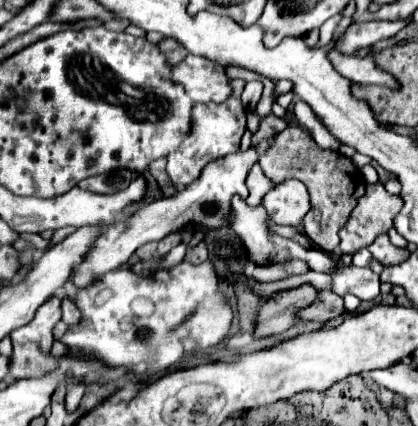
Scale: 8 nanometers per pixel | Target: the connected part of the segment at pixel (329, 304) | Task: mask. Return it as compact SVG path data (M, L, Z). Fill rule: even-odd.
M318 292L318 300L314 304L310 304L308 308L304 308L300 312L300 318L324 324L324 322L328 322L332 318L338 318L342 314L346 314L346 308L344 308L344 300L338 294Z

